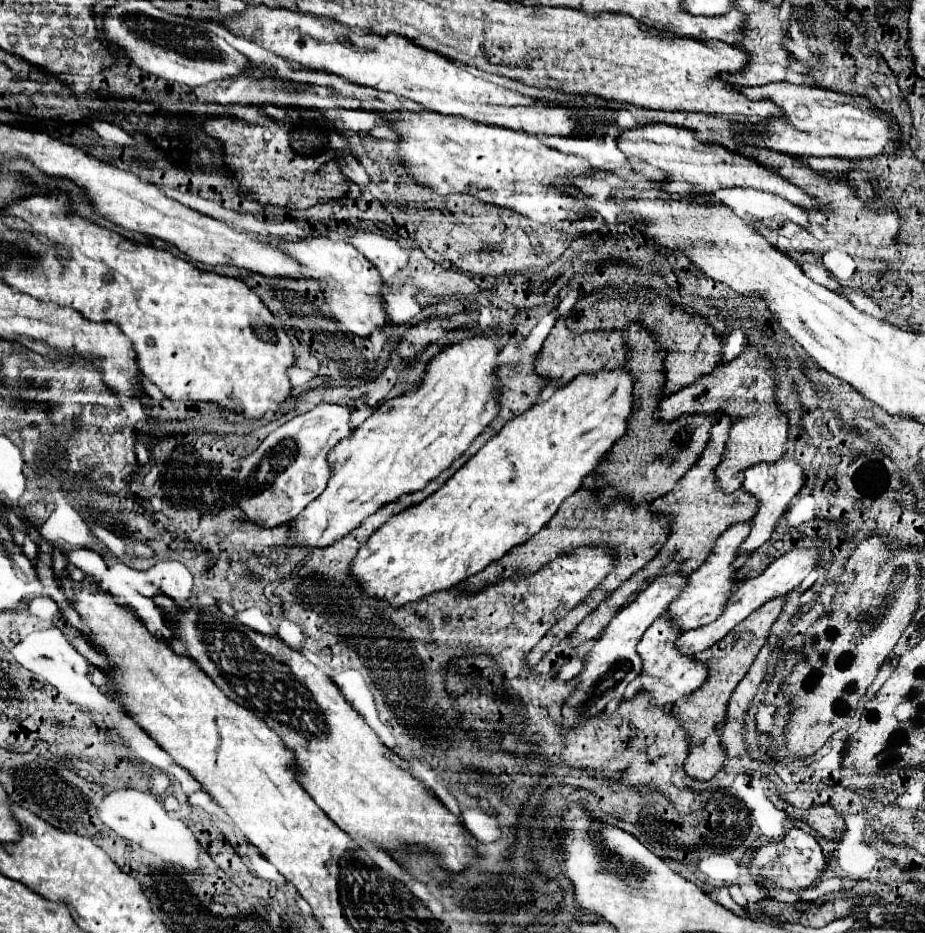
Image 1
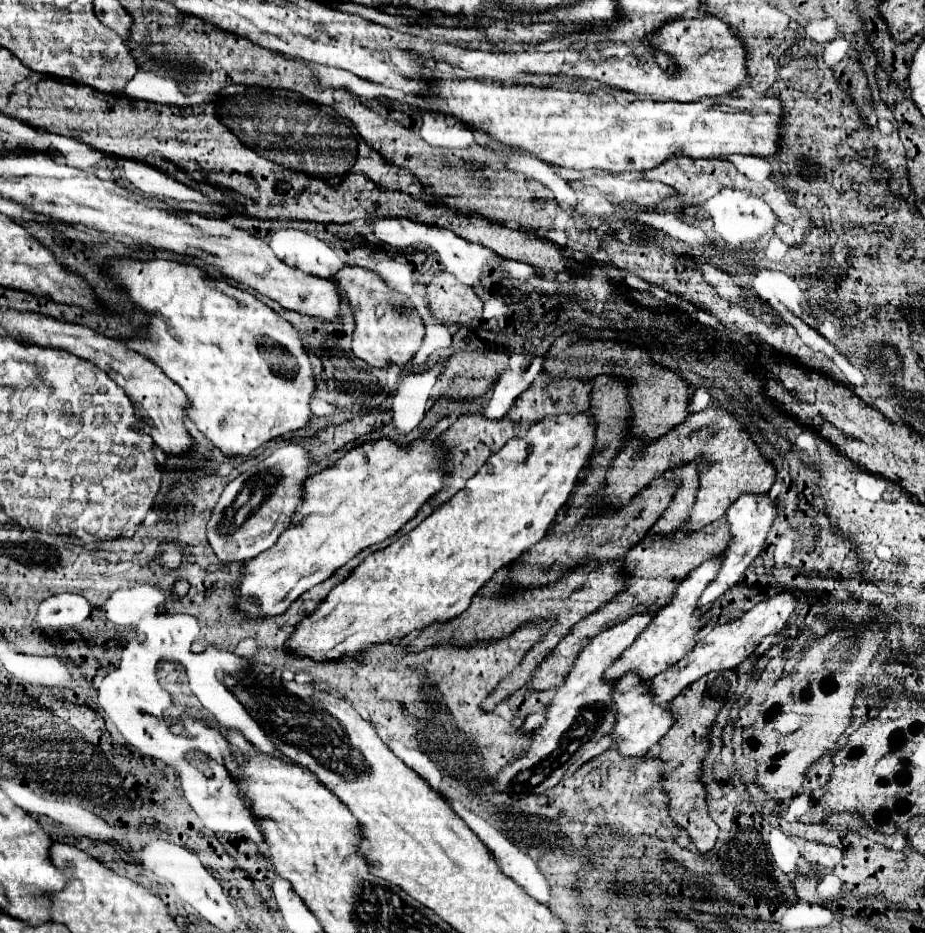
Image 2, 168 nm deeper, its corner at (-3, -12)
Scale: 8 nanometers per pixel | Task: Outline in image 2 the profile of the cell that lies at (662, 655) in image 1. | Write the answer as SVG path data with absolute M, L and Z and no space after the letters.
M624 675L614 685L612 703L616 709L616 723L610 729L610 735L612 735L612 743L616 745L622 757L636 757L636 755L648 753L662 739L662 735L666 735L666 731L674 723L674 717L670 711L650 701L650 693L644 687L644 683L638 681L638 675Z

